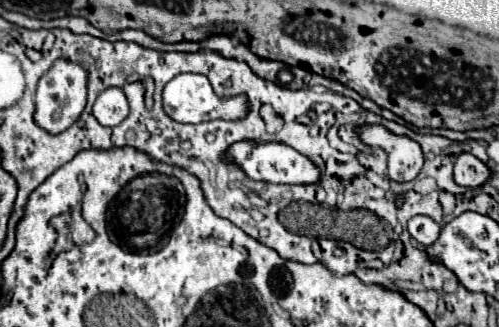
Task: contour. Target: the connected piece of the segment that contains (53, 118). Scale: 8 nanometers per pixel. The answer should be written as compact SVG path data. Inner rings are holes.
M67 58L55 60L47 74L39 80L37 98L35 98L35 122L47 132L56 135L75 123L87 104L87 70L79 62Z

